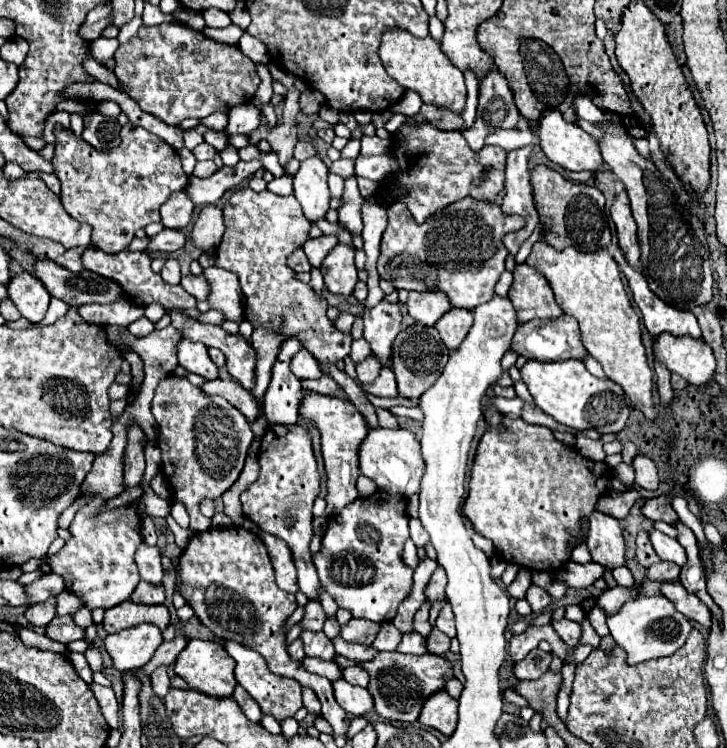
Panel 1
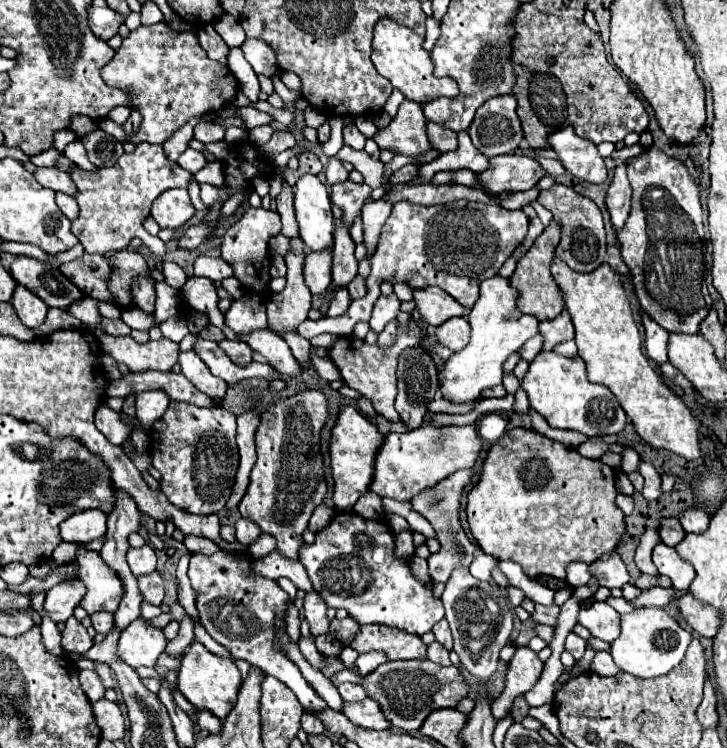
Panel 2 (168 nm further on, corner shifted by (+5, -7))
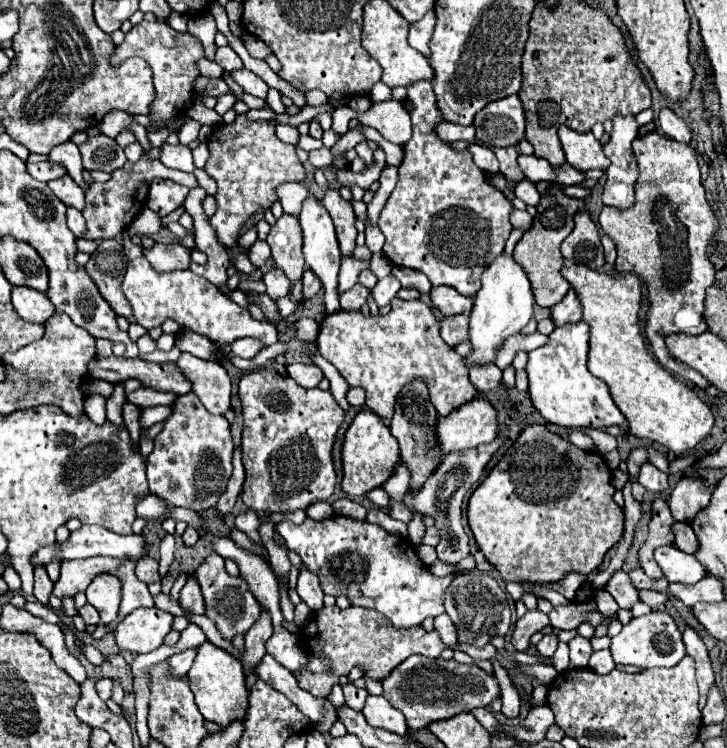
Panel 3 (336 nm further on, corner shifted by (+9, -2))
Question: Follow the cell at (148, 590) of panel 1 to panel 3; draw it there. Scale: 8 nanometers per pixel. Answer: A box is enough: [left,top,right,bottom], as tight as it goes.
[136,558,160,584]

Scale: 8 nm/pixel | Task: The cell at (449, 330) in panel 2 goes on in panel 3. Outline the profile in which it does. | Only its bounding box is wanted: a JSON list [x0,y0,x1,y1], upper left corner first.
[440,316,468,346]

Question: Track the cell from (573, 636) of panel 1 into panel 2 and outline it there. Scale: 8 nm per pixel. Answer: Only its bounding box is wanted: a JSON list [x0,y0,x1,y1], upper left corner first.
[566,633,586,661]

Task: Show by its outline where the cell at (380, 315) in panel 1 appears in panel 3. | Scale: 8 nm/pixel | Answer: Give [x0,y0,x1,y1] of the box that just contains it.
[372,276,400,306]

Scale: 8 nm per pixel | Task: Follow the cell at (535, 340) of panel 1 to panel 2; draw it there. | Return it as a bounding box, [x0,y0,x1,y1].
[540,309,574,351]

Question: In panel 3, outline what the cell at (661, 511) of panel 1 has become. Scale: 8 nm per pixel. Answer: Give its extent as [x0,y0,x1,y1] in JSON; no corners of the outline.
[672,522,698,554]

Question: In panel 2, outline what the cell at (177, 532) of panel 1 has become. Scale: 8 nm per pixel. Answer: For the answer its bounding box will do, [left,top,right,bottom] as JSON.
[176,555,200,621]

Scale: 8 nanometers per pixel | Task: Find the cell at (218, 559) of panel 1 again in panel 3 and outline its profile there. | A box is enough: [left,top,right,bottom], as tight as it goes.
[194,554,262,640]

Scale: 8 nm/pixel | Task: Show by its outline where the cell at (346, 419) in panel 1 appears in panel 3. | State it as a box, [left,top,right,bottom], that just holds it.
[342,410,400,496]

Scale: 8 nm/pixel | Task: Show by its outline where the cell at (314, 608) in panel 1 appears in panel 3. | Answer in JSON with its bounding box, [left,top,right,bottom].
[298,566,324,612]

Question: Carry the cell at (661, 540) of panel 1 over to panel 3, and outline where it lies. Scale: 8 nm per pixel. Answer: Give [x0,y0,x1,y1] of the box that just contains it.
[654,546,706,584]

